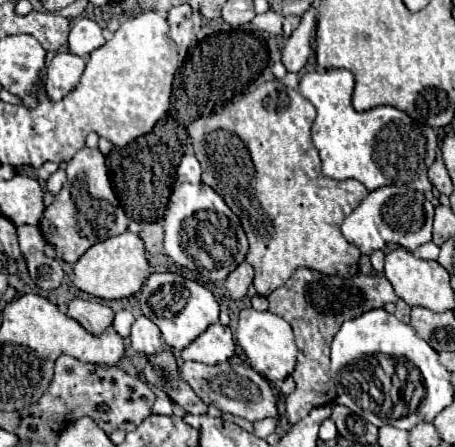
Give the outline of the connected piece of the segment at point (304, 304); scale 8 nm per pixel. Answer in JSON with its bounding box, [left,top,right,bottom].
[267,267,397,423]

